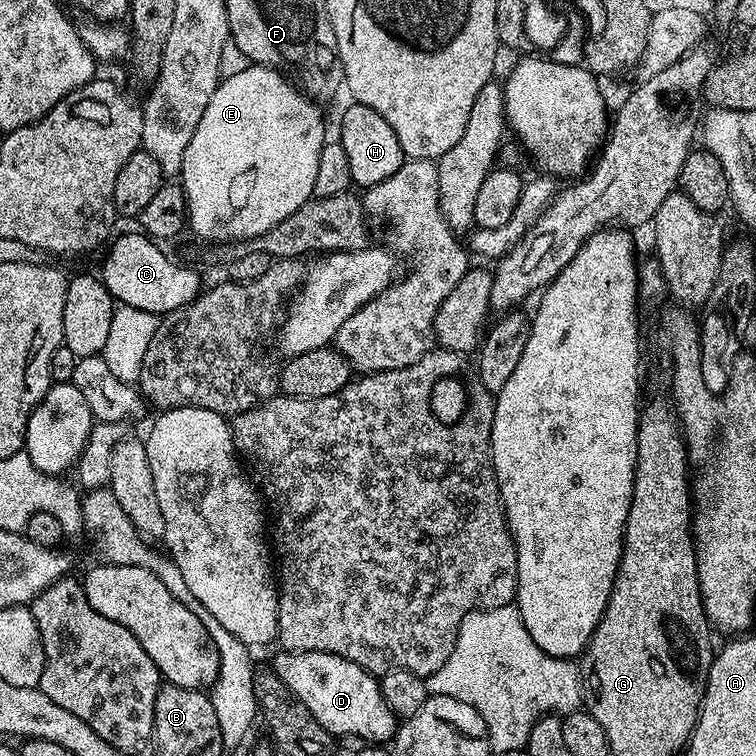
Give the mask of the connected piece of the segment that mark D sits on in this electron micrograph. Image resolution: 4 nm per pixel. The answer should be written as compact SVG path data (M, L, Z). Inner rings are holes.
M277 651L270 664L271 671L286 682L286 686L314 714L318 722L333 737L346 734L358 734L365 742L388 742L396 735L398 718L386 706L382 698L380 682L362 666L342 658L338 654L325 652L289 652ZM388 740L388 741L384 741Z

